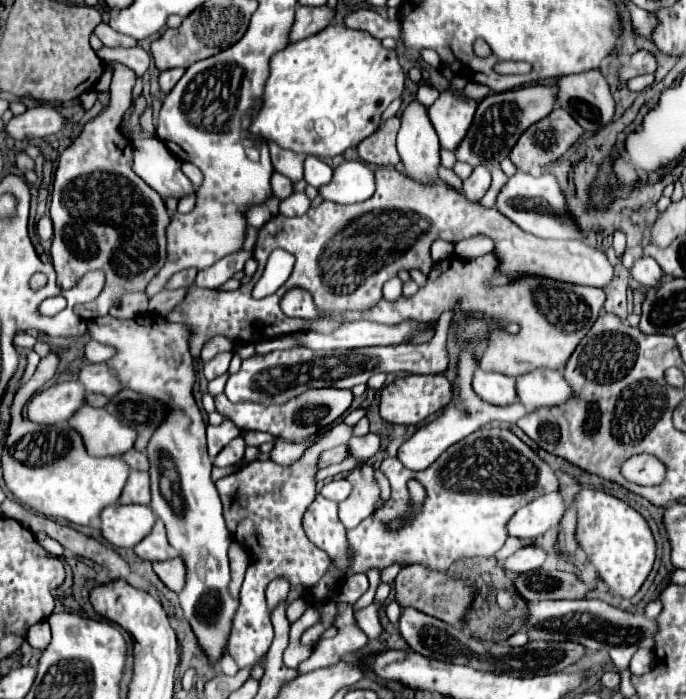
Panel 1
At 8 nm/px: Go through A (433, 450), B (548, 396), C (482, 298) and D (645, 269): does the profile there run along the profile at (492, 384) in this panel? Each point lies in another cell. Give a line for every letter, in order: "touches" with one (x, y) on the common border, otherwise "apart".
A: touches (482, 398)
B: touches (515, 389)
C: touches (496, 372)
D: apart

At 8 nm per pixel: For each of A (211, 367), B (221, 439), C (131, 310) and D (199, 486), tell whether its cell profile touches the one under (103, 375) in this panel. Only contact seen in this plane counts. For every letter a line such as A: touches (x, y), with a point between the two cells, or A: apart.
A: apart
B: apart
C: apart
D: touches (114, 373)

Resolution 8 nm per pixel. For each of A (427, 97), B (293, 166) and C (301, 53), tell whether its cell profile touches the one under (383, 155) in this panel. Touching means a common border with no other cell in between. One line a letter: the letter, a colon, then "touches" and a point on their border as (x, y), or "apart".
A: apart
B: apart
C: touches (367, 136)

